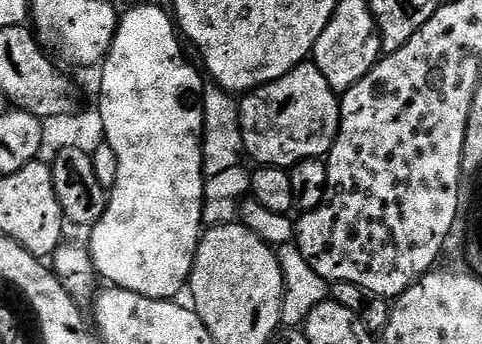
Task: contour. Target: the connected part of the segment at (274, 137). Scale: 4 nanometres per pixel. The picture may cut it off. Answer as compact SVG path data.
M304 63L281 75L273 83L252 89L239 101L239 118L243 132L243 148L256 166L274 165L277 169L290 170L302 161L326 158L331 152L335 137L339 133L339 103L341 97L329 87L325 75L313 63Z

